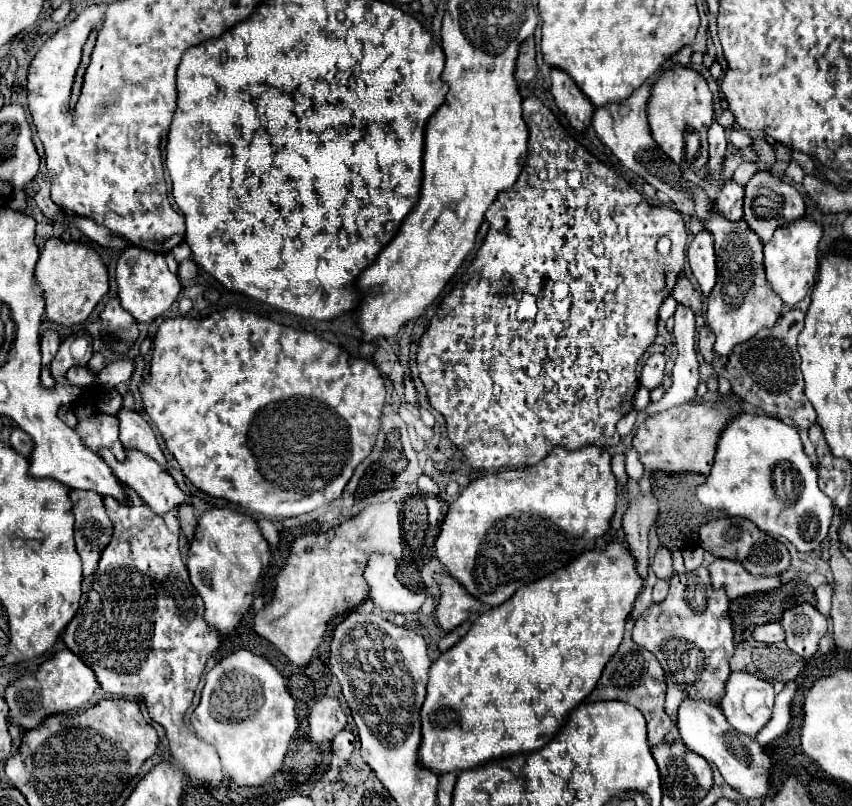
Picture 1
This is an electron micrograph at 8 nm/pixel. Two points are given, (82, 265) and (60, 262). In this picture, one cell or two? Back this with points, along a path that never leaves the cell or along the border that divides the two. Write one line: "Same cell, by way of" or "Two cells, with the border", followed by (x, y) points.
Same cell, by way of (71, 276)

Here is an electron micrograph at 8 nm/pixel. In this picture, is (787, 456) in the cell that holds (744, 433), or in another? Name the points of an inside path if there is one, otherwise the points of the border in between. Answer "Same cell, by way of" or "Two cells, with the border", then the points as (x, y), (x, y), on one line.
Same cell, by way of (763, 440)

